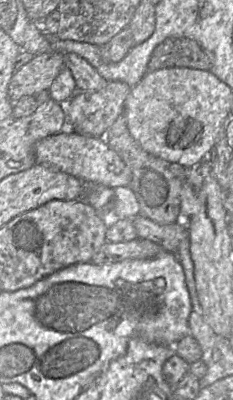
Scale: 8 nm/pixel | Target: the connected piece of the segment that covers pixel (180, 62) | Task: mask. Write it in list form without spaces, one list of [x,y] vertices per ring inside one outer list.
[[[170,37],[154,49],[147,66],[147,73],[165,68],[210,71],[211,67],[211,58],[198,42],[184,37]]]

